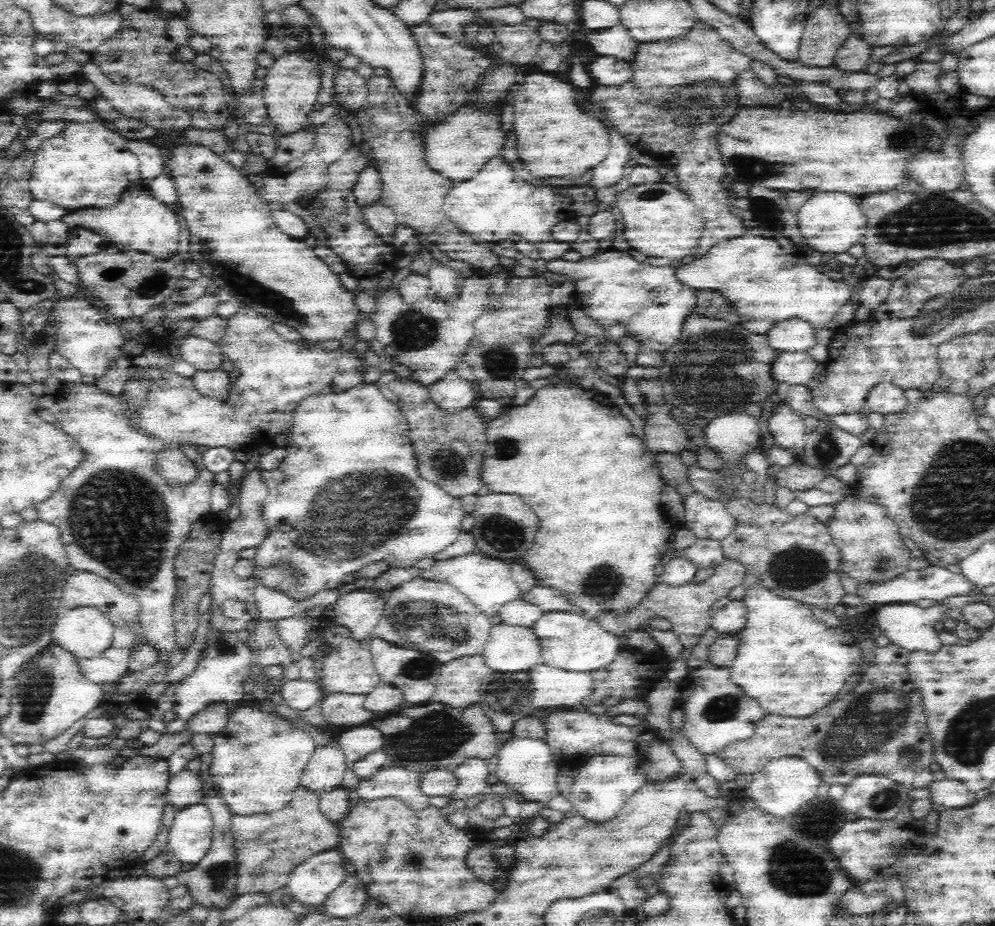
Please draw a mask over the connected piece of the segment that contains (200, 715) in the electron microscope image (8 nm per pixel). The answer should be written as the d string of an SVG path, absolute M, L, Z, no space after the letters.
M218 700L197 712L192 718L188 720L188 726L193 733L196 734L214 734L222 732L228 719L230 718L233 706L227 700Z

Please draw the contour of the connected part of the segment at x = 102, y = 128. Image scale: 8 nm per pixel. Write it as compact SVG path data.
M98 116L86 122L64 123L35 152L31 172L34 199L59 204L70 212L94 206L112 206L130 184L142 181L138 174L138 159L127 147L129 141L110 130Z

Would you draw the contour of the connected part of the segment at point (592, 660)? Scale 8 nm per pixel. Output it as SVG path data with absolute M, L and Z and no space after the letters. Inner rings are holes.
M544 612L530 628L538 637L543 664L551 665L553 668L576 672L604 669L622 651L619 635L604 630L599 622L590 621L578 612Z

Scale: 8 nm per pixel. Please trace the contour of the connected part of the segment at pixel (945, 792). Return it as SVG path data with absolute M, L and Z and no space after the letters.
M948 778L934 781L929 788L929 799L939 813L950 809L960 809L976 801L977 797L965 782Z

